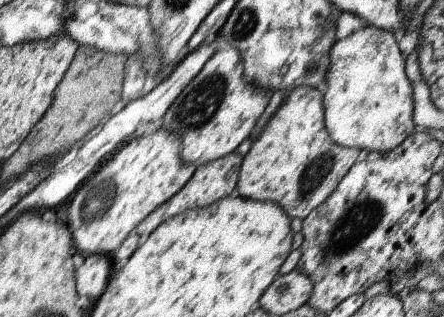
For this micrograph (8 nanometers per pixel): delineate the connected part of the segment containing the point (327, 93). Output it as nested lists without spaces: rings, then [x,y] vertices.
[[[364,26],[344,39],[336,37],[329,58],[322,91],[325,126],[332,141],[339,146],[379,152],[399,146],[417,127],[413,122],[413,85],[406,75],[405,60],[394,34],[376,26]]]

